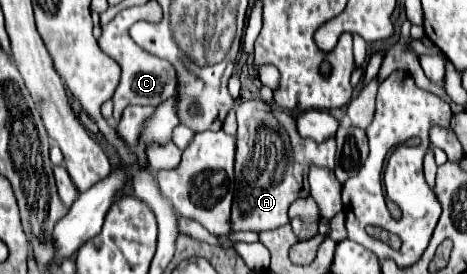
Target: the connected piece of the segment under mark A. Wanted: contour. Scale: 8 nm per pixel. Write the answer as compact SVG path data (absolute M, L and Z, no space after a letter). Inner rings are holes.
M253 99L253 101L243 101L237 105L237 123L239 123L239 129L237 129L237 155L235 155L235 197L233 197L233 213L231 213L231 233L237 233L237 231L273 231L273 229L279 229L281 225L287 225L289 223L289 217L287 217L287 211L289 211L289 205L299 199L299 197L307 197L309 195L309 189L303 187L303 177L307 175L309 171L309 165L315 163L315 165L321 165L321 167L329 167L333 169L335 167L335 139L327 139L323 143L317 143L313 139L305 139L305 147L301 145L301 139L297 135L297 145L291 143L291 137L289 137L289 145L291 145L291 153L285 153L285 129L283 125L279 125L279 121L275 119L273 115L273 109L269 109L269 105L265 105L261 99Z

